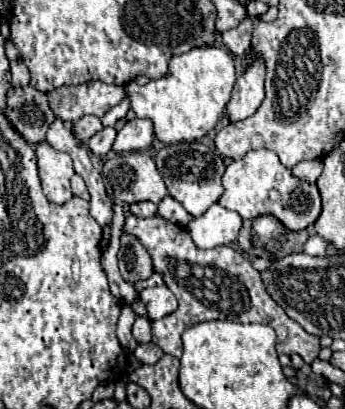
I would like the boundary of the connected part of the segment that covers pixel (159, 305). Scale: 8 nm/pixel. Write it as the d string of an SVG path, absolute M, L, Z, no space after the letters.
M155 285L155 287L147 287L139 293L141 301L147 307L147 317L151 321L155 319L163 319L171 313L177 311L177 297L169 291L167 285Z

